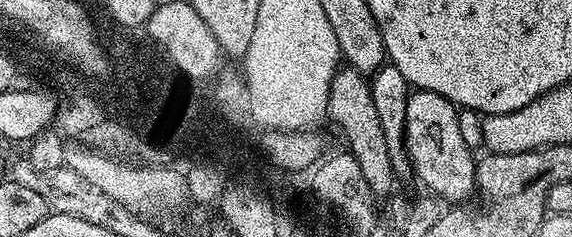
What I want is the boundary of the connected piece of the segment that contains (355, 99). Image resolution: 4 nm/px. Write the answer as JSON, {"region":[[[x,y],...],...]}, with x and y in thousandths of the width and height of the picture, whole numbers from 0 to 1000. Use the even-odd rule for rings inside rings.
{"region":[[[614,283],[589,287],[584,333],[577,350],[577,418],[573,422],[572,506],[582,511],[601,574],[607,641],[614,646],[633,713],[642,810],[652,831],[677,835],[687,810],[685,772],[694,743],[685,717],[682,662],[675,641],[675,578],[668,570],[668,519],[661,502],[661,468],[654,468],[650,363],[645,329]]]}

